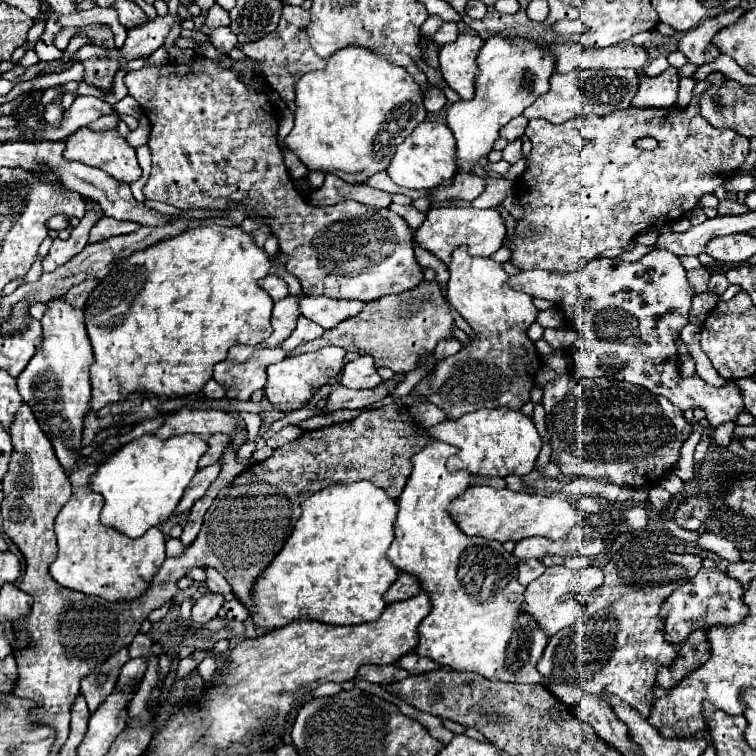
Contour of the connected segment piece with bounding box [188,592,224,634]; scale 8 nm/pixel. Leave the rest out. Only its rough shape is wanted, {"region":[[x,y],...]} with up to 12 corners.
{"region":[[206,592],[194,602],[194,626],[196,632],[200,624],[216,618],[224,604],[222,594]]}

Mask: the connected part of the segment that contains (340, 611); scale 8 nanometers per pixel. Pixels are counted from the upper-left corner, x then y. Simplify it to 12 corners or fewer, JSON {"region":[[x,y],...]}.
{"region":[[306,498],[254,588],[256,626],[378,620],[396,500]]}

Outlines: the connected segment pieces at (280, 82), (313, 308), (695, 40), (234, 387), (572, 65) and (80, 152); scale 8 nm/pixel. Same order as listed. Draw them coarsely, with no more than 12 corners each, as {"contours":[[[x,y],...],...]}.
{"contours":[[[284,4],[280,24],[240,45],[294,102],[298,76],[326,62],[308,42],[310,10]],[[280,266],[289,294],[298,297],[300,312],[326,330],[358,316],[360,300],[332,300],[303,295],[299,280]],[[738,6],[704,20],[682,36],[678,50],[698,66],[716,60],[714,34],[736,24],[746,10]],[[236,344],[214,366],[230,398],[248,400],[266,384],[282,344]],[[628,42],[608,48],[552,44],[556,72],[634,68],[646,50]],[[80,128],[66,160],[100,168],[118,182],[142,176],[136,150],[118,130]]]}

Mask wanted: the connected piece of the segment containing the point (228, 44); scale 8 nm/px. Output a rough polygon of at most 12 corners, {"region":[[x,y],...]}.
{"region":[[226,26],[212,28],[208,38],[220,54],[238,44]]}

